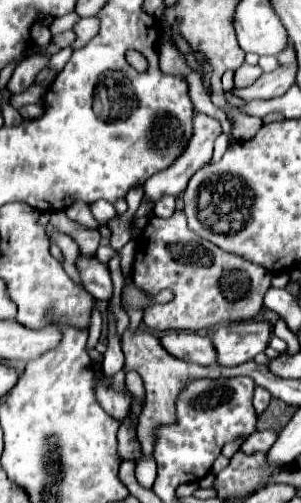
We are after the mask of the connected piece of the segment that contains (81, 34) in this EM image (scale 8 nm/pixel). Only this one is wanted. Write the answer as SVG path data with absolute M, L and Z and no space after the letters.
M82 18L76 26L74 26L74 32L76 32L76 42L72 44L72 48L82 48L86 46L96 34L98 34L98 18Z

